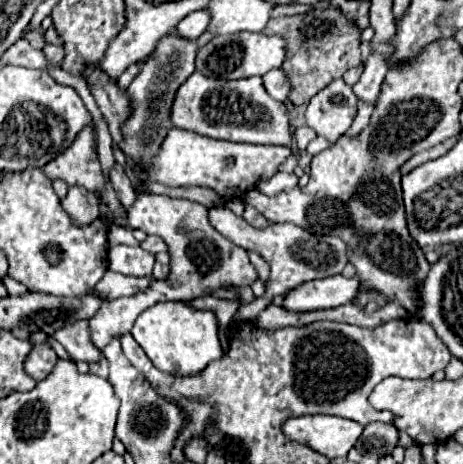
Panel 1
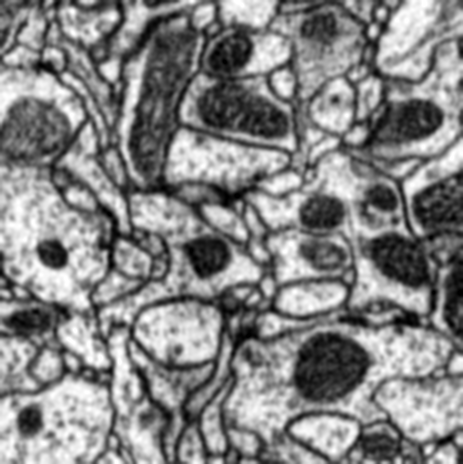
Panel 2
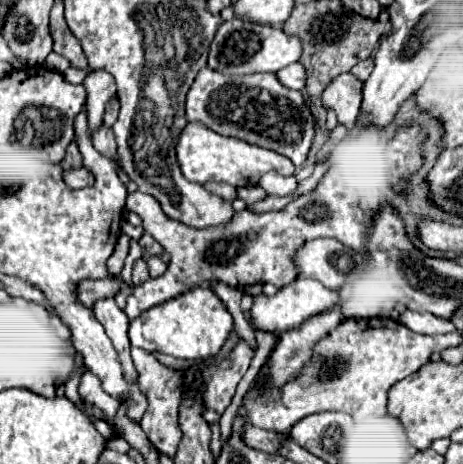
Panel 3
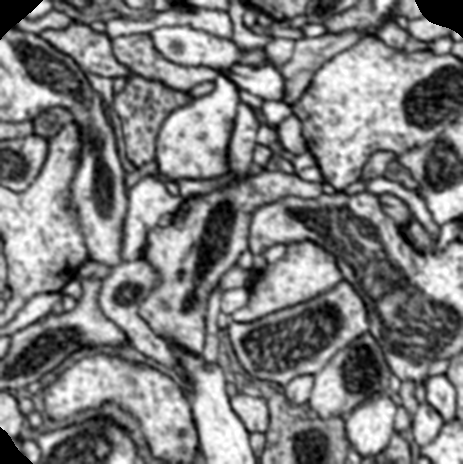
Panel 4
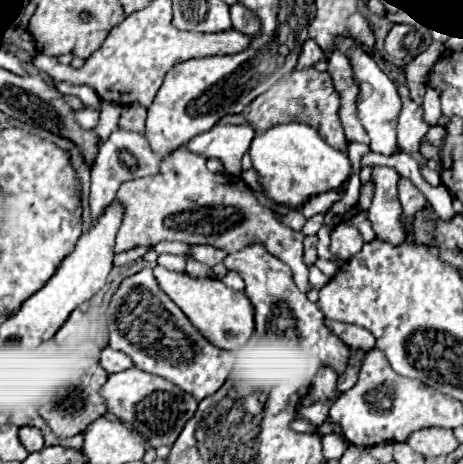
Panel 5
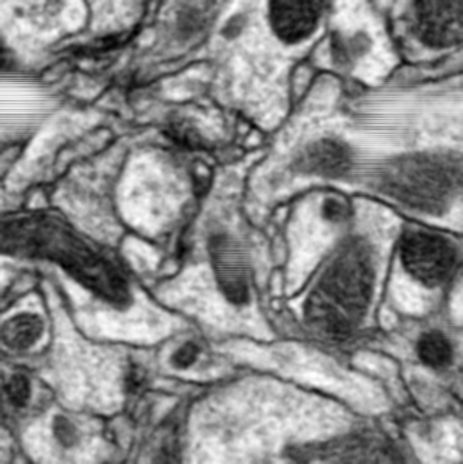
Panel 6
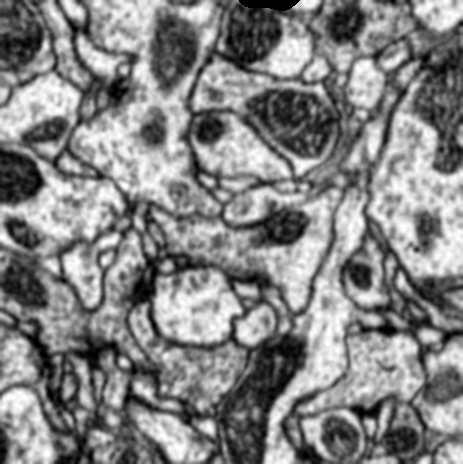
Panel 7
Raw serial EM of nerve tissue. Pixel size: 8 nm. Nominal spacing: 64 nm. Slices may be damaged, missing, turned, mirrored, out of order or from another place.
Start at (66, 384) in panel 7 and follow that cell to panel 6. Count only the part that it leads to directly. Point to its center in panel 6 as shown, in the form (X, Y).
(93, 68)

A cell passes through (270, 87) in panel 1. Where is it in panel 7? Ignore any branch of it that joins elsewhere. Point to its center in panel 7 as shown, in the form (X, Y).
(318, 70)

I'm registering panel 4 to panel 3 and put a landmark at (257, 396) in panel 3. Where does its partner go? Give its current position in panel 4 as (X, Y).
(95, 137)

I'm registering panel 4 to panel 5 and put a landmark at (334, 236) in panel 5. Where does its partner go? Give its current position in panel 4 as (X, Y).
(281, 141)

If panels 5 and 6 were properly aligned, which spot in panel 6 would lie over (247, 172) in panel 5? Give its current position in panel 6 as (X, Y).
(169, 233)

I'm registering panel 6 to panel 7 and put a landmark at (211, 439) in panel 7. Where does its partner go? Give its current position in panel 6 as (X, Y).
(25, 203)

